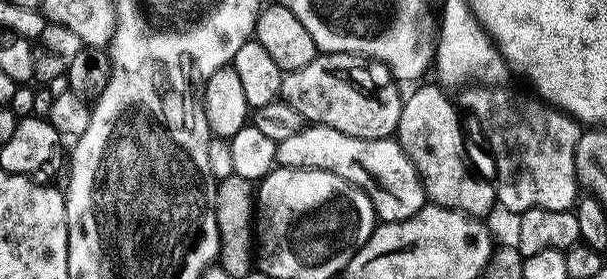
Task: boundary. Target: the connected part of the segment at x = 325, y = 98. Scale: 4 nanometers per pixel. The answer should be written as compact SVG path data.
M345 53L316 54L309 65L301 65L301 69L284 74L279 99L297 109L308 124L332 127L341 133L349 133L349 137L390 139L399 129L404 96L399 95L400 88L391 82L380 85L378 99L375 79L366 66L366 62Z

